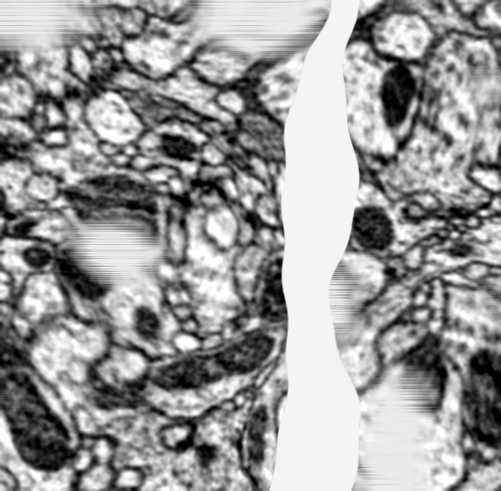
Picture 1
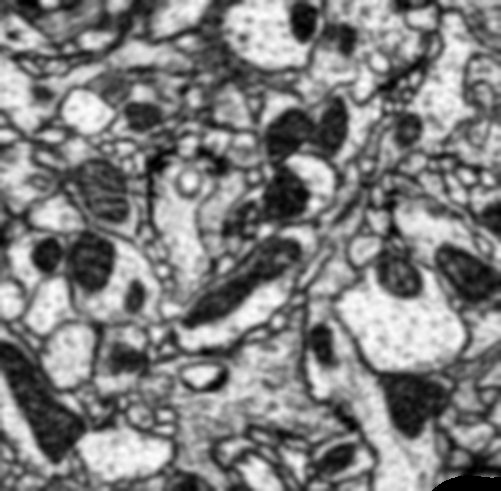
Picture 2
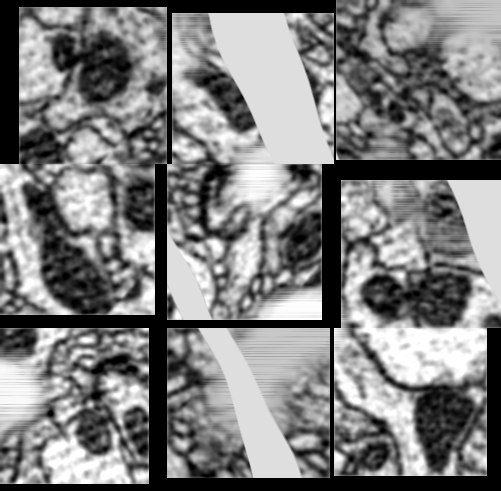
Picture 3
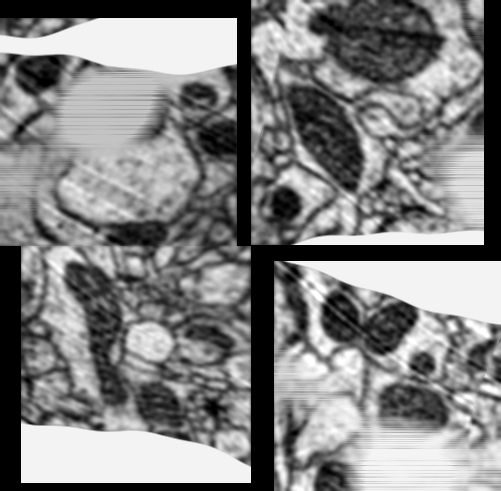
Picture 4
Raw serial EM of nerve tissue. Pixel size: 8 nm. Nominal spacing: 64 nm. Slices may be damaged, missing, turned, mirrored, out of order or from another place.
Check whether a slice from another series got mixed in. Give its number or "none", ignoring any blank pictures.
none

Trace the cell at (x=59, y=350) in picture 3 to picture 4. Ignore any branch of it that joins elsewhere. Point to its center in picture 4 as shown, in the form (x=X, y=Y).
(x=366, y=207)

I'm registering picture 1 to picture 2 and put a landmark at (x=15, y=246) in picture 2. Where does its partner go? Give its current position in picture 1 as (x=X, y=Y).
(x=3, y=243)

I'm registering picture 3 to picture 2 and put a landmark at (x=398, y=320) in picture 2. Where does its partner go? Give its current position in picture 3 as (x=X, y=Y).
(x=89, y=475)

